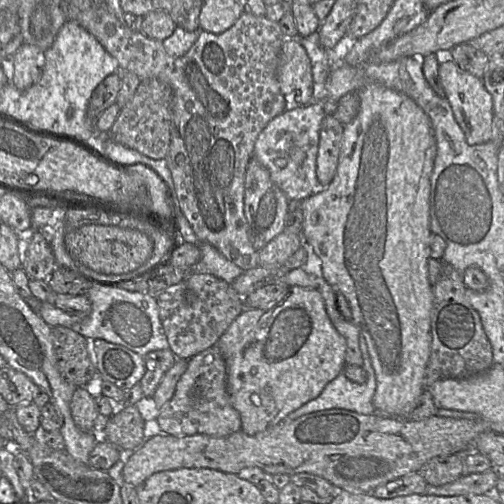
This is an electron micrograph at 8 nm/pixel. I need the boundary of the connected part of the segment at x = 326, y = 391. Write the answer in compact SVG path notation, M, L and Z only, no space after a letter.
M363 336L360 337L359 346L364 360L362 368L368 375L367 381L358 384L340 373L325 386L317 398L290 413L285 420L295 420L301 416L328 409L344 409L364 415L375 413L373 396L377 385L376 376Z

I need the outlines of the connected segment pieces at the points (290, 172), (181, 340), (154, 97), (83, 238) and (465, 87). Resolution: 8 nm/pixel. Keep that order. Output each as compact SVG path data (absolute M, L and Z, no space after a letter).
M321 102L305 106L291 105L272 119L258 135L253 157L269 171L271 180L289 201L302 201L321 188L316 175L317 156L321 124L327 114Z
M192 273L182 282L160 292L156 298L169 348L177 359L189 360L212 347L245 310L245 298L228 282L211 274Z
M156 78L141 80L132 100L121 109L106 135L151 159L166 159L171 141L173 100L174 93L169 84Z
M90 224L67 231L64 236L64 245L75 262L106 275L136 270L151 257L153 251L153 243L146 234L113 225Z
M444 58L439 65L439 76L456 122L463 131L469 145L478 145L492 140L494 117L493 99L482 79L462 70L451 58Z

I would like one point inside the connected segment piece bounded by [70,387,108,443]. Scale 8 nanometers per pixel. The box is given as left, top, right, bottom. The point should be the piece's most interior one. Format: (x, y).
(87, 419)

